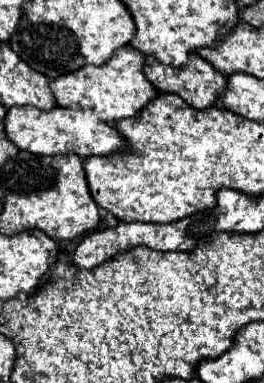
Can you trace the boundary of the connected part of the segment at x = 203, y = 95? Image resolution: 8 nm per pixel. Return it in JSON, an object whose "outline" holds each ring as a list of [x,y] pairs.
{"outline":[[[189,53],[189,61],[185,65],[181,65],[181,67],[169,67],[169,65],[159,63],[155,57],[145,57],[143,73],[157,91],[163,91],[163,93],[171,91],[171,93],[179,95],[187,105],[191,105],[195,109],[205,109],[209,105],[215,105],[217,95],[225,91],[225,75],[221,75],[207,61],[197,57],[197,53]]]}

